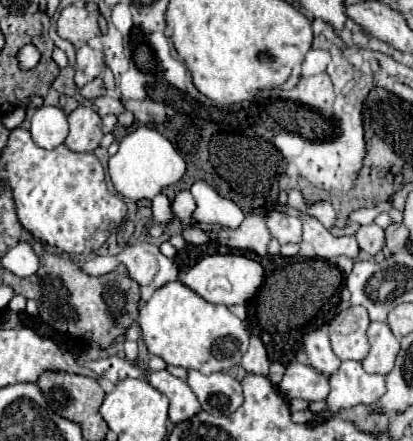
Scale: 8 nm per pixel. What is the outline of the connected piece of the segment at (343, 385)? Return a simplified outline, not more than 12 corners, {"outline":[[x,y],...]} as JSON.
{"outline":[[342,361],[330,377],[330,419],[338,409],[374,405],[386,393],[384,375]]}

